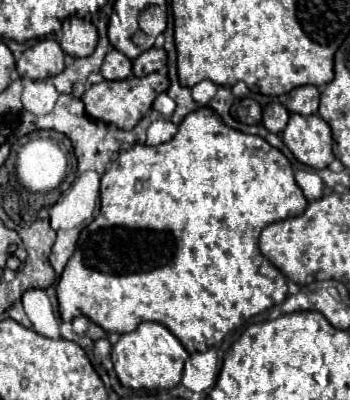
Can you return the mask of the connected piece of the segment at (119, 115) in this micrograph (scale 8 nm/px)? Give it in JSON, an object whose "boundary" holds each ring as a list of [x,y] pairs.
{"boundary":[[[151,73],[149,77],[141,77],[141,79],[129,77],[123,81],[101,81],[97,85],[91,85],[81,97],[81,101],[85,103],[85,113],[89,117],[105,123],[113,123],[119,129],[133,129],[141,121],[141,117],[151,109],[155,97],[167,91],[167,87],[169,87],[169,79],[159,73]]]}

